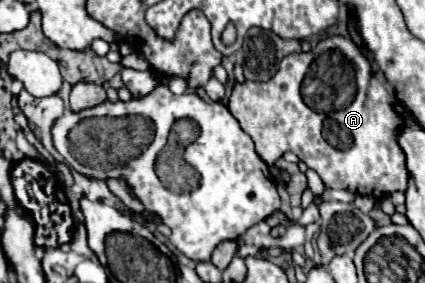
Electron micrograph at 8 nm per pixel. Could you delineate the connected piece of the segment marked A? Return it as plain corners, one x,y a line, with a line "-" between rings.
328,36
310,52
290,54
280,62
278,72
268,82
234,82
228,110
252,138
258,156
272,166
284,152
294,152
308,168
316,170
326,188
348,190
352,194
386,198
390,192
406,192
406,156
398,144
400,128
406,118
394,110
394,94
388,90
380,72
362,54
362,48
346,36

